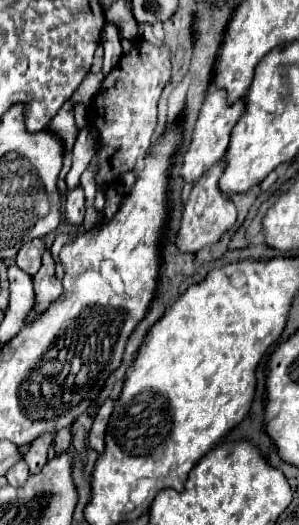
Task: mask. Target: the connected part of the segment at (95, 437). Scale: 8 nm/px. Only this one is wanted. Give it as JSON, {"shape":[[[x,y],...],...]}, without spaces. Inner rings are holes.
{"shape":[[[106,399],[104,405],[100,407],[96,419],[94,419],[94,425],[90,429],[90,447],[96,449],[100,455],[104,455],[104,435],[106,435],[106,425],[108,425],[108,419],[112,415],[112,409],[114,409],[114,401],[112,399]]]}

